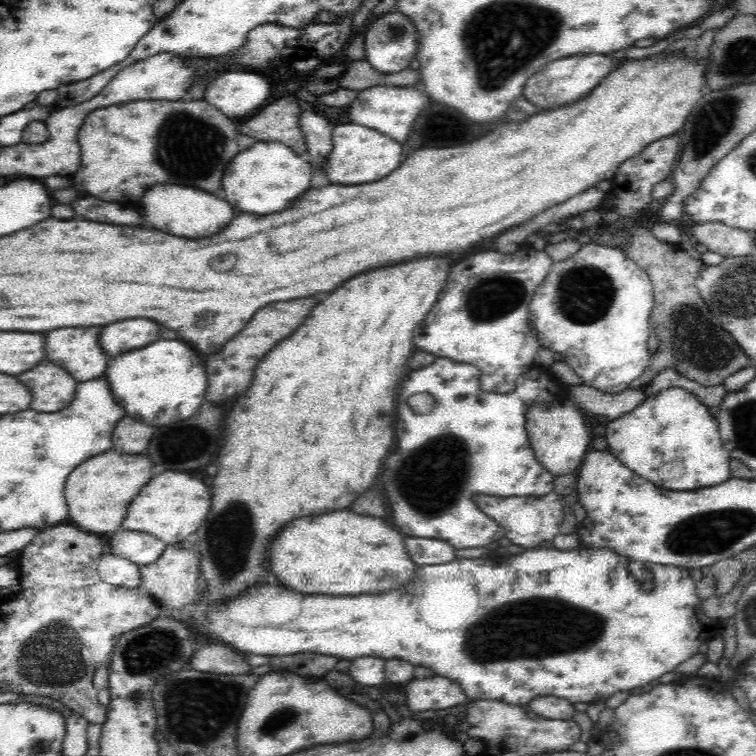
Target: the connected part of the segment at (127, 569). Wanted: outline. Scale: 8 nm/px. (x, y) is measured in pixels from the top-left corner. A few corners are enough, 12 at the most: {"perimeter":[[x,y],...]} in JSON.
{"perimeter":[[106,552],[100,578],[112,587],[139,588],[140,567]]}

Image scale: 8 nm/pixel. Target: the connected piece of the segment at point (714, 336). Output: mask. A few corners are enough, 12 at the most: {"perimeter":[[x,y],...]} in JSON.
{"perimeter":[[634,224],[622,252],[646,271],[658,338],[645,390],[670,366],[701,387],[750,366],[695,282],[703,261]]}

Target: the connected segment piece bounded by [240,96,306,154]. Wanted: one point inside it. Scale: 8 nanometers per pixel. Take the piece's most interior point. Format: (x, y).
(278, 122)

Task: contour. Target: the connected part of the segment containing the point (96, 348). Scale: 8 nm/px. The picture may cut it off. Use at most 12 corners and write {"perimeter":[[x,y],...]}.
{"perimeter":[[98,326],[50,330],[46,358],[79,383],[110,358]]}

